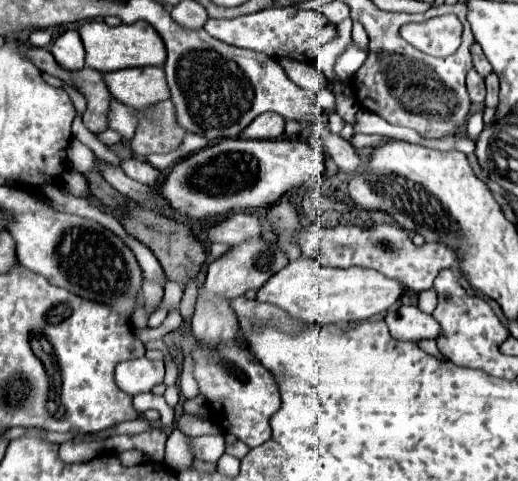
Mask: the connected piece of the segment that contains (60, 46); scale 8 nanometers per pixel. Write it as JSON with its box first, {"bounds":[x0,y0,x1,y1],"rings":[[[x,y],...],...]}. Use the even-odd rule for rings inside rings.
{"bounds":[52,30,84,70],"rings":[[[66,30],[52,46],[52,56],[64,70],[82,70],[84,68],[84,46],[76,30]]]}

